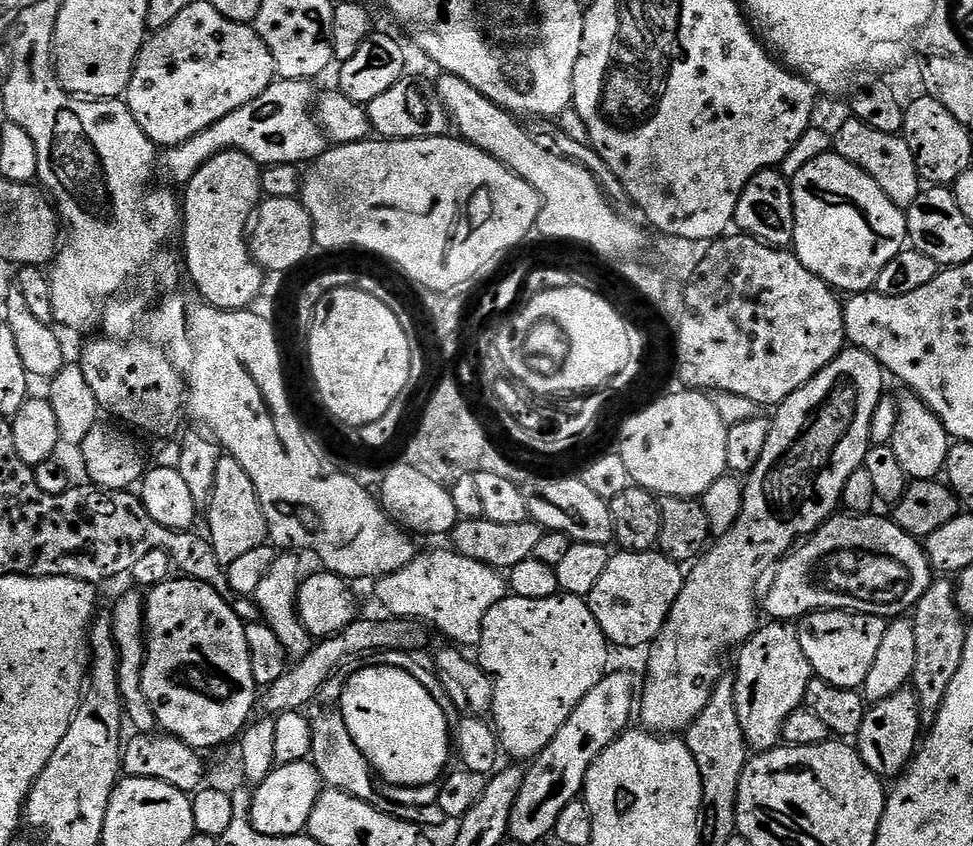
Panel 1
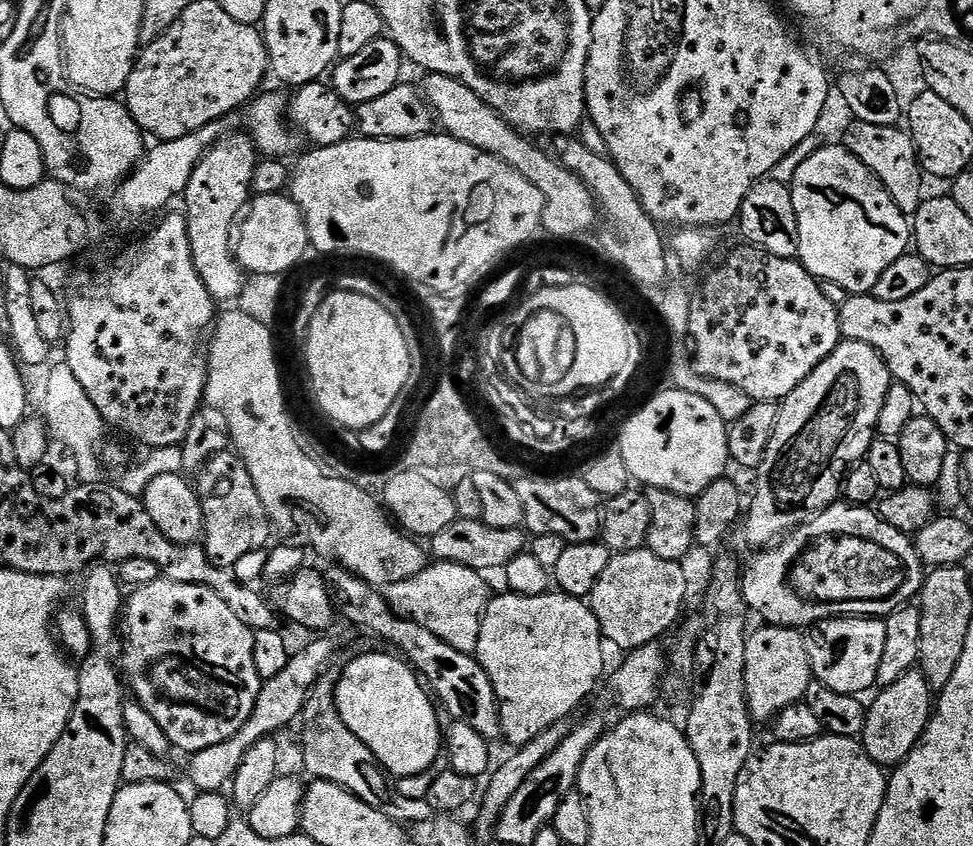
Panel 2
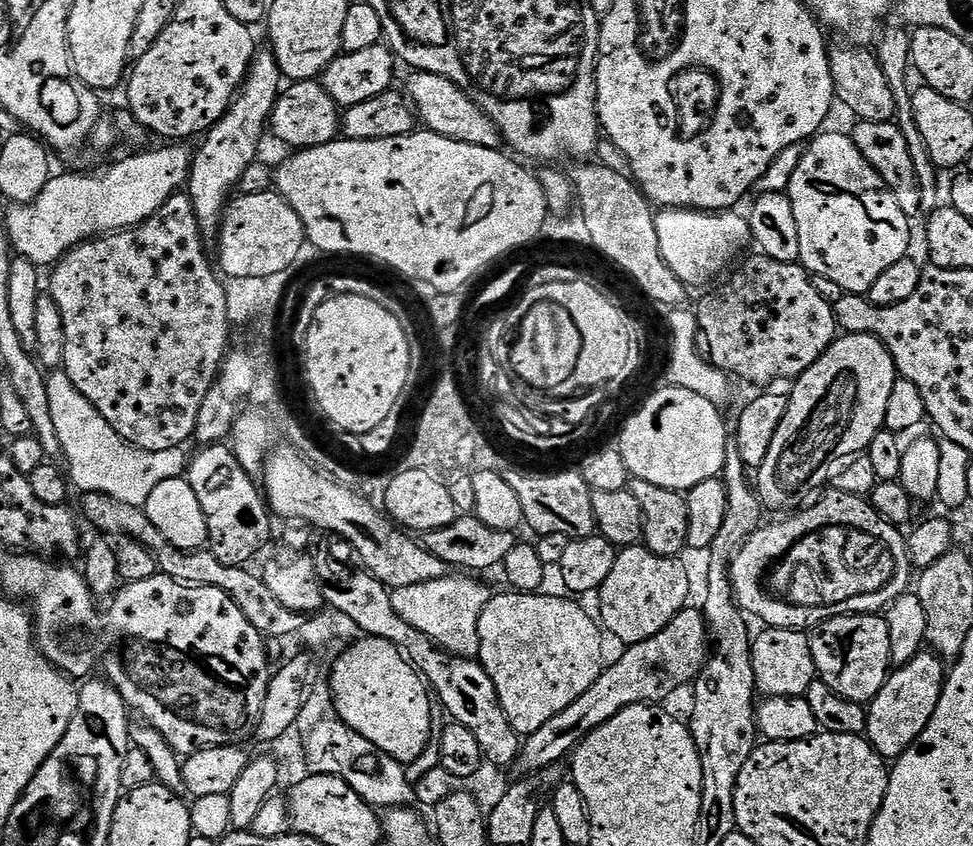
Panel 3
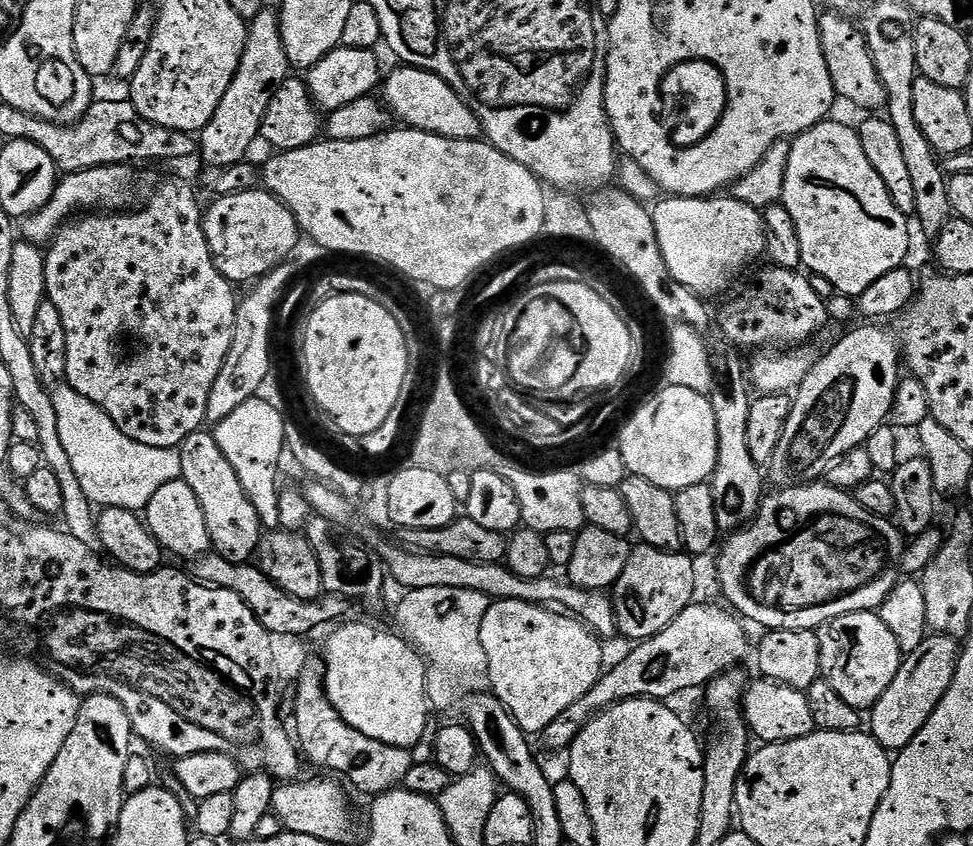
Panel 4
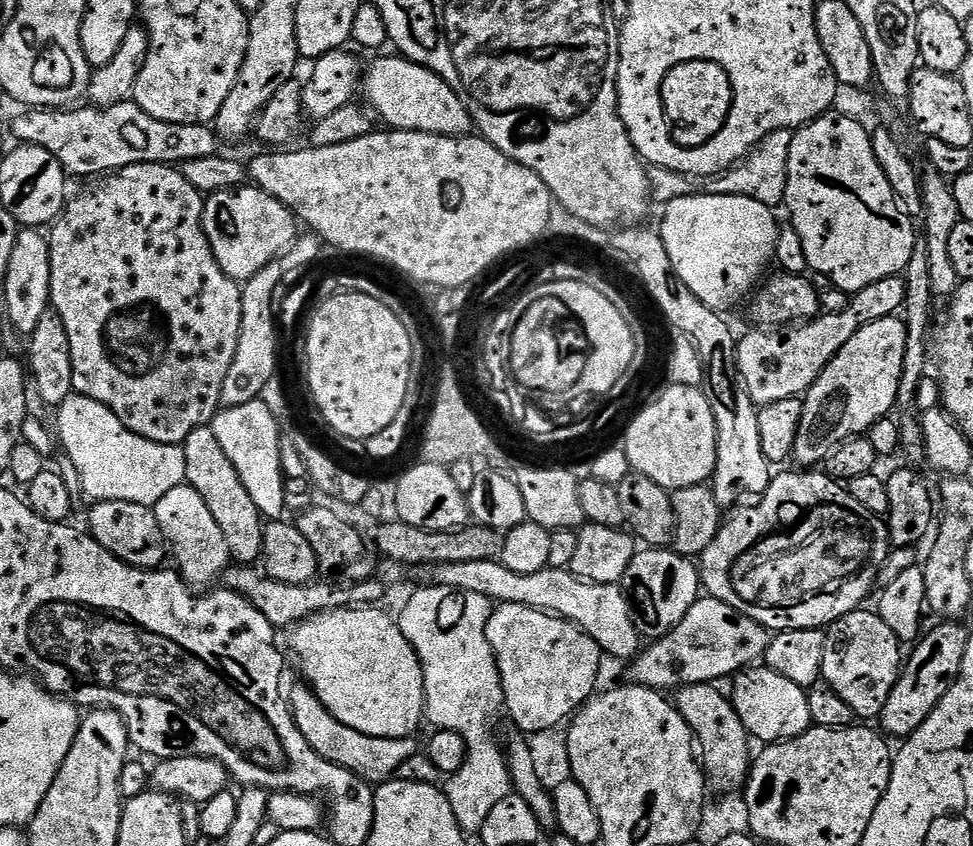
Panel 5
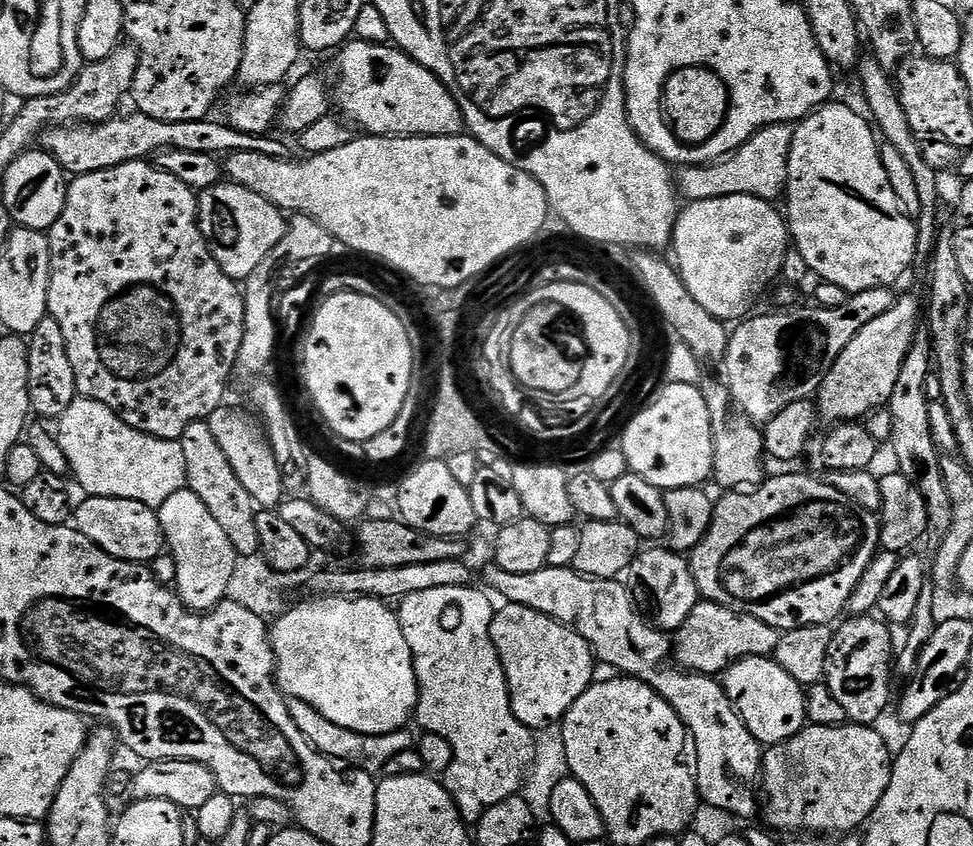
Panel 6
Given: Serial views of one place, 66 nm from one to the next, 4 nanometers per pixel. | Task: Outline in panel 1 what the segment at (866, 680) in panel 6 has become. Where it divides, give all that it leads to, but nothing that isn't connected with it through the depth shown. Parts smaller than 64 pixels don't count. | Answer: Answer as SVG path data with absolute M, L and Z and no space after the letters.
M810 612L808 615L803 616L800 621L795 625L796 637L798 642L802 642L802 650L806 653L806 658L810 662L813 673L819 679L830 682L834 686L842 686L843 688L855 688L857 690L863 689L866 682L866 674L870 674L870 666L874 666L874 657L878 655L878 645L882 643L882 634L886 634L886 626L888 620L883 616L864 616L861 612Z

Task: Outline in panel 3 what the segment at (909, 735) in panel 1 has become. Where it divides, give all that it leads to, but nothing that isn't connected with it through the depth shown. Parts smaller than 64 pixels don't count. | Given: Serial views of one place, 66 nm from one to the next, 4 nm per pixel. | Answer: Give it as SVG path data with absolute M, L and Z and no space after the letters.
M931 651L921 652L910 662L899 665L889 675L888 681L878 690L878 694L867 705L868 730L866 739L885 762L894 762L926 730L934 710L938 710L938 698L942 698L945 669L941 661Z

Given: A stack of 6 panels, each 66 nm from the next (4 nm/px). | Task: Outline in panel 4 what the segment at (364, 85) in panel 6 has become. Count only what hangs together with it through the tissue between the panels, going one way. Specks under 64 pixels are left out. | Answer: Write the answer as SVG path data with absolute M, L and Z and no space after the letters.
M396 67L400 68L394 69L389 76L387 73L383 81L382 96L393 117L401 125L451 140L475 140L481 135L480 123L470 106L466 106L466 102L441 76L436 76L425 68Z

